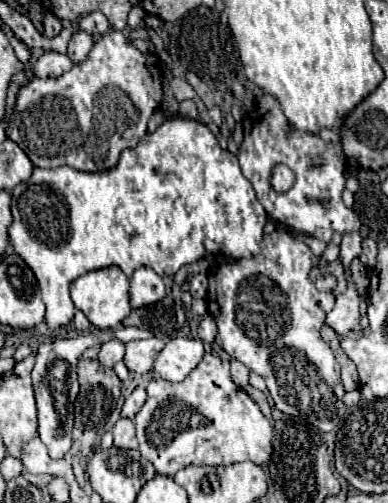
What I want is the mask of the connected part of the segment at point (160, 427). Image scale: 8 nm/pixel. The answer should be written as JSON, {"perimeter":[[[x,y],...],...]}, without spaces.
{"perimeter":[[[211,353],[181,383],[153,377],[147,385],[147,401],[135,423],[141,455],[155,465],[159,475],[167,477],[189,465],[217,467],[237,461],[263,465],[273,453],[271,421],[263,417],[259,405],[245,389],[233,383],[229,361]]]}

